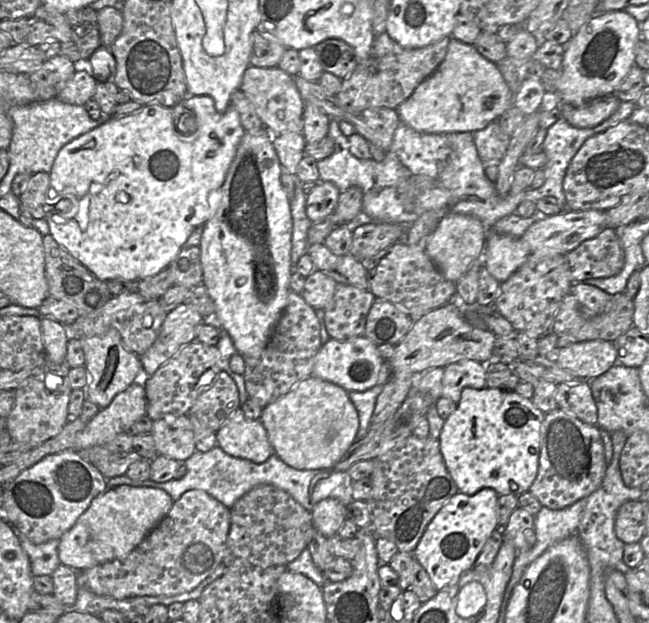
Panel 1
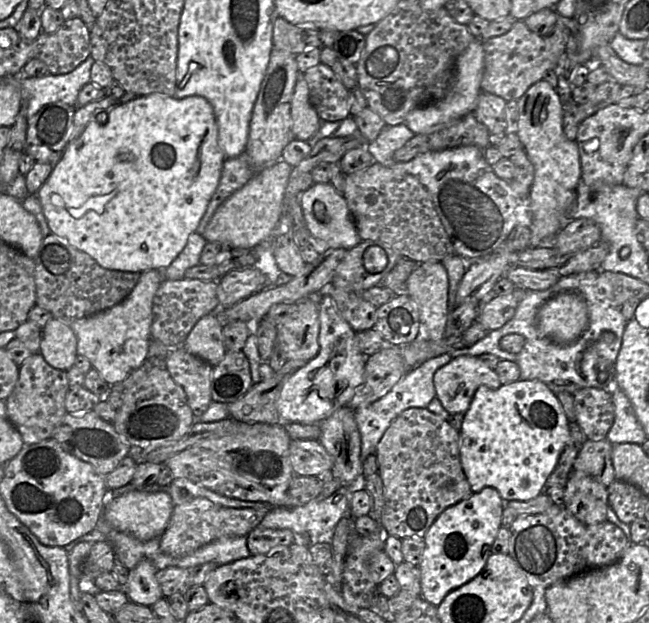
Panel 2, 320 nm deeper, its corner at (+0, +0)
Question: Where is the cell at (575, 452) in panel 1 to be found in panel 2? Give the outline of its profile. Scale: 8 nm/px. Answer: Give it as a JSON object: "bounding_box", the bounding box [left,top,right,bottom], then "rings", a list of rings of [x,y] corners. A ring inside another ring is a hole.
{"bounding_box":[573,439,615,487],"rings":[[[586,439],[579,449],[573,471],[584,472],[608,487],[615,480],[612,445],[607,439]]]}

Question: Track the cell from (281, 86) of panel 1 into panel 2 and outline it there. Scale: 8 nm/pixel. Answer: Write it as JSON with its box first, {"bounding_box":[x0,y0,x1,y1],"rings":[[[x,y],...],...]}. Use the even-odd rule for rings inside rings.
{"bounding_box":[291,76,320,140],"rings":[[[300,76],[297,79],[291,100],[291,134],[293,139],[310,140],[319,130],[320,122],[309,100],[307,83]]]}

